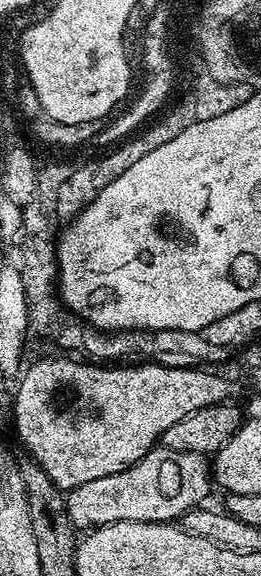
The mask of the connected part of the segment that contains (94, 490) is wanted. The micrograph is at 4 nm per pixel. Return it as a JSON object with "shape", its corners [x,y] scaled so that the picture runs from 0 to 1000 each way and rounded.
{"shape":[[[598,774],[510,809],[268,849],[249,861],[249,887],[303,920],[360,920],[483,903],[544,910],[670,906],[728,882],[766,880],[808,847],[816,813],[782,786],[682,785]]]}

